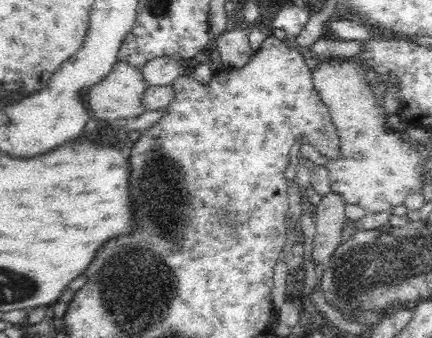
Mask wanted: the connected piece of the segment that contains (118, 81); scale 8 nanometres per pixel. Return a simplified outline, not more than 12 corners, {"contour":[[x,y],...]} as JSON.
{"contour":[[117,61],[84,90],[93,119],[135,118],[147,111],[141,68]]}

